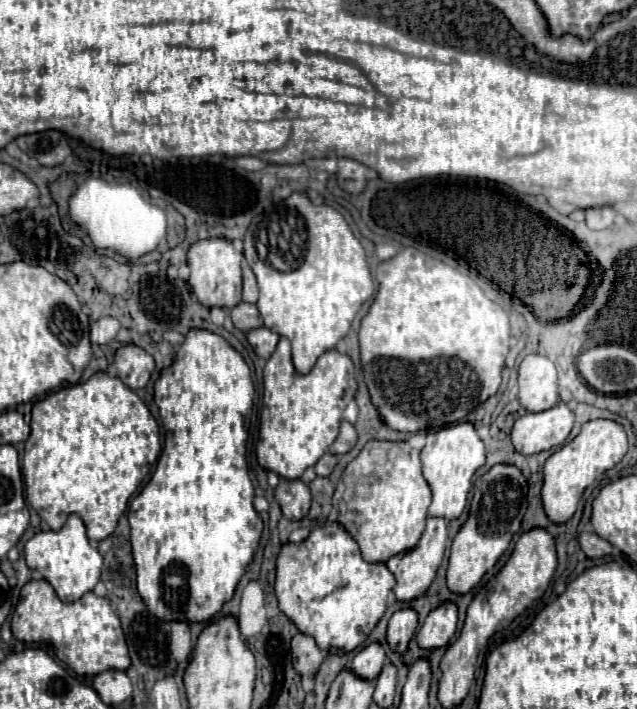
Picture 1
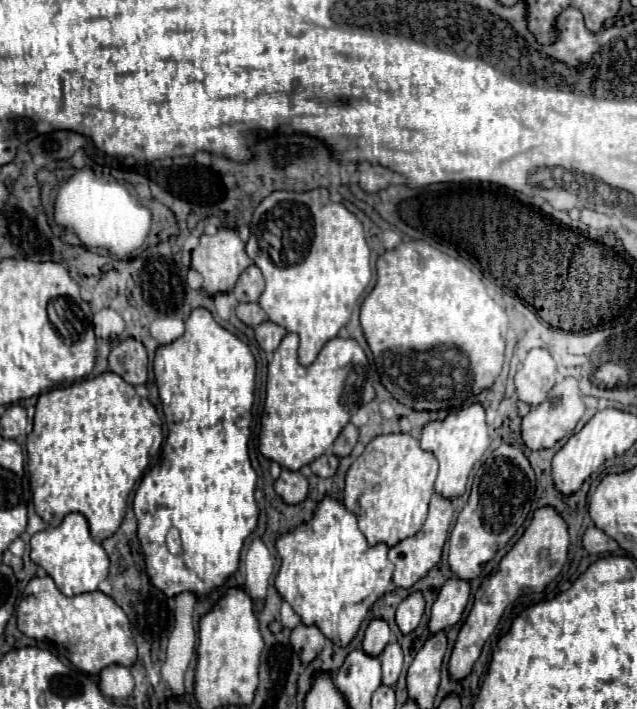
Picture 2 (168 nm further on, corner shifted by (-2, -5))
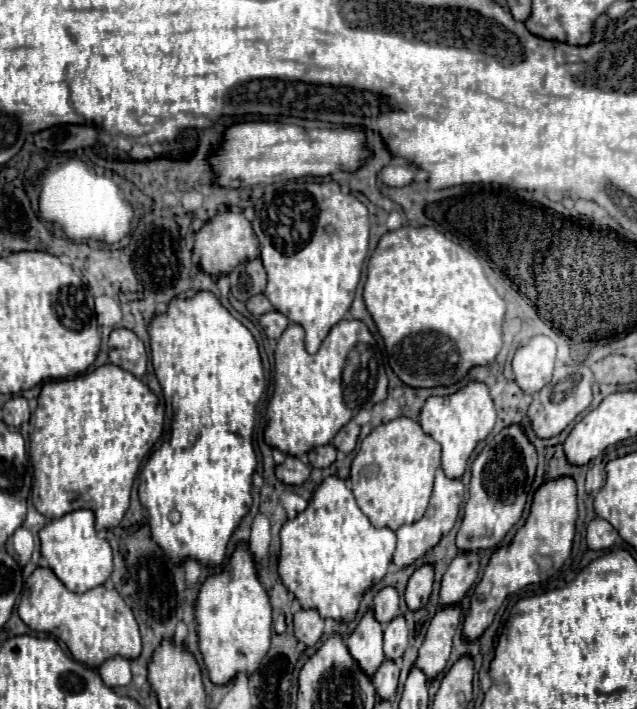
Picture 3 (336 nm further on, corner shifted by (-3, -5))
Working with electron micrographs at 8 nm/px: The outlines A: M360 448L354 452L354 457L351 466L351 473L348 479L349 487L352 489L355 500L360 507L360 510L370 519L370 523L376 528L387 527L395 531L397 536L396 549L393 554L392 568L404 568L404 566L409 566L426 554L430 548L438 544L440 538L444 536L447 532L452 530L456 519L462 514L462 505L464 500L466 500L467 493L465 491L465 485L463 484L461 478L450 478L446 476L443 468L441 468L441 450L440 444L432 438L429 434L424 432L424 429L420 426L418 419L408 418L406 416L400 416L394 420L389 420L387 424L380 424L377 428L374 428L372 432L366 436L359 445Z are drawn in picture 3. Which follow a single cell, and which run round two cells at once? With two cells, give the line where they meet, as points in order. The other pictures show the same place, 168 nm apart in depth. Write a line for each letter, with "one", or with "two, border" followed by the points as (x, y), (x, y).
A: two, border (440, 467), (435, 470), (431, 494), (423, 514), (394, 530)

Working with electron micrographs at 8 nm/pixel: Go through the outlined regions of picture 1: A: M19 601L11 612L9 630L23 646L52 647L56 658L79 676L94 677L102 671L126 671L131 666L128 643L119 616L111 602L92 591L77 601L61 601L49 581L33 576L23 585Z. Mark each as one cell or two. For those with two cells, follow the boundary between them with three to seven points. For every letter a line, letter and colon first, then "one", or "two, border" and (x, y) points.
A: one

